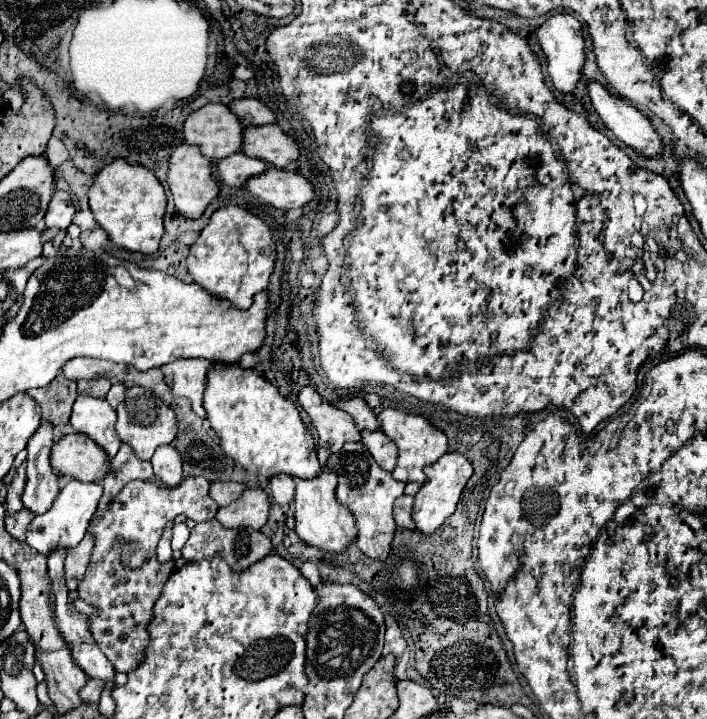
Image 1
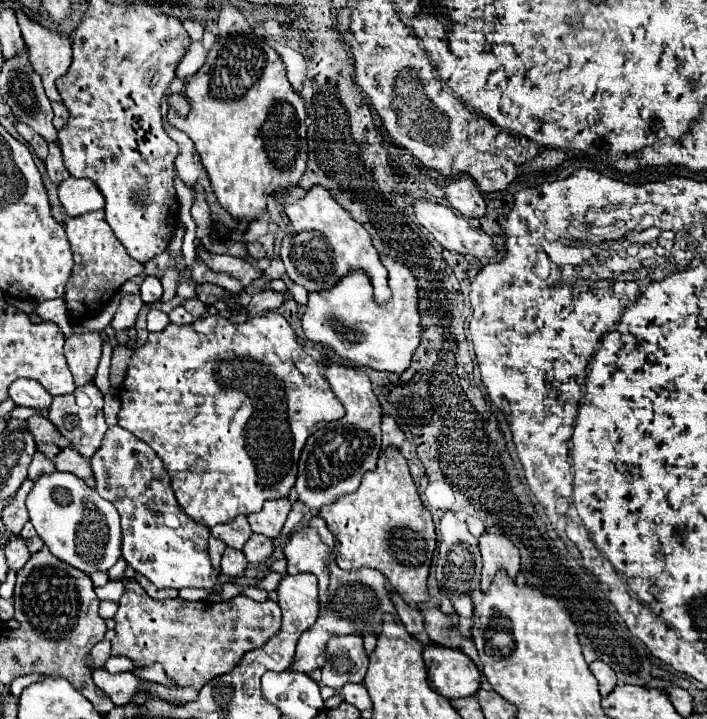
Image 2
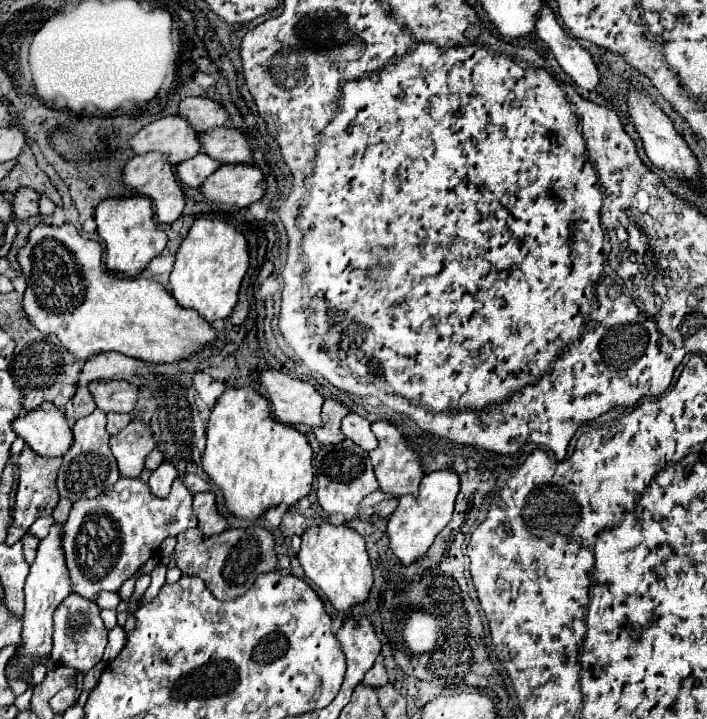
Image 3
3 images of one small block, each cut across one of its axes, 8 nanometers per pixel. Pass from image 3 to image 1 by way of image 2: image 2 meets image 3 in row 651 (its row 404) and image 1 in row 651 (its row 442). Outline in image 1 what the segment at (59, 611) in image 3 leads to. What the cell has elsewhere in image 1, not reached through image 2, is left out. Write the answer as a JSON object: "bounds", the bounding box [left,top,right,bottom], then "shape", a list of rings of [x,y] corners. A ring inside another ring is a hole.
{"bounds":[48,550,114,680],"shape":[[[56,550],[52,554],[48,554],[48,576],[52,580],[52,594],[54,594],[54,602],[56,602],[56,608],[54,608],[54,616],[56,616],[56,626],[64,638],[64,642],[68,644],[68,650],[72,652],[76,664],[80,668],[84,668],[84,672],[92,678],[100,678],[100,680],[114,680],[114,666],[110,664],[110,660],[100,652],[98,644],[88,636],[88,620],[84,614],[80,612],[70,612],[70,606],[68,606],[68,588],[64,584],[64,556],[66,552],[64,550]]]}

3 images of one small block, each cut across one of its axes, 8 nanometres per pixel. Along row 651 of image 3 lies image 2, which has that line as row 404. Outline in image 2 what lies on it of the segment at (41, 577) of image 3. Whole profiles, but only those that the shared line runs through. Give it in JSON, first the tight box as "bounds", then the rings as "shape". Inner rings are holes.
{"bounds":[10,378,52,410],"shape":[[[18,378],[10,386],[10,400],[16,402],[16,406],[26,406],[34,410],[46,410],[52,404],[52,394],[44,390],[44,386],[36,380]]]}

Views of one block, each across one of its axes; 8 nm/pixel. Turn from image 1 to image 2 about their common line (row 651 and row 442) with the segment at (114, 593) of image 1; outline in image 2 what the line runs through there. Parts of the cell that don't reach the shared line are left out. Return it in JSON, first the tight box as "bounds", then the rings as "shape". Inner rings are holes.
{"bounds":[90,426,218,588],"shape":[[[110,426],[108,432],[104,434],[100,450],[90,458],[94,478],[96,478],[96,490],[102,498],[108,498],[114,506],[118,506],[120,516],[122,516],[122,558],[132,566],[136,572],[146,576],[152,584],[158,588],[214,588],[218,580],[218,572],[212,570],[212,562],[208,556],[208,538],[210,538],[210,528],[198,524],[192,520],[184,510],[178,506],[174,490],[172,490],[172,480],[168,470],[164,468],[164,462],[156,452],[146,444],[140,442],[132,432],[120,428],[120,426]]]}

